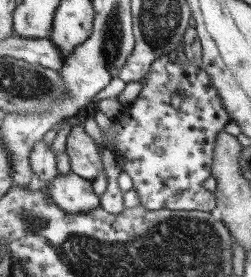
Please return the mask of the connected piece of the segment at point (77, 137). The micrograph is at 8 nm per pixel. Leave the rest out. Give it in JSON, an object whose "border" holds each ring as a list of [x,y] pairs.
{"border":[[[82,123],[71,131],[66,152],[70,159],[71,171],[89,181],[95,181],[104,170],[103,153],[100,147],[95,145],[93,137],[85,133]]]}

